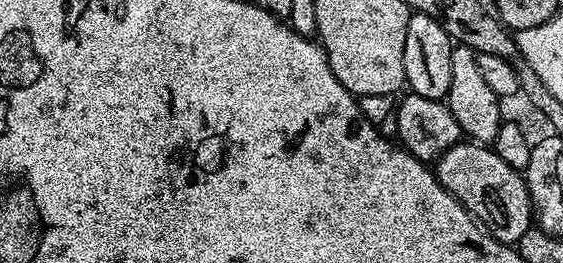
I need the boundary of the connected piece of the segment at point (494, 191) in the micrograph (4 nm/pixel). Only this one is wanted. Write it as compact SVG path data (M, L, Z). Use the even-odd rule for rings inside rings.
M472 140L458 142L437 159L435 173L441 187L451 192L451 196L455 196L455 200L459 200L459 204L463 204L463 208L467 208L467 212L499 241L515 244L523 232L531 228L533 205L524 173L511 168L511 164L507 164L507 160L503 160L503 156L496 154L488 145Z

